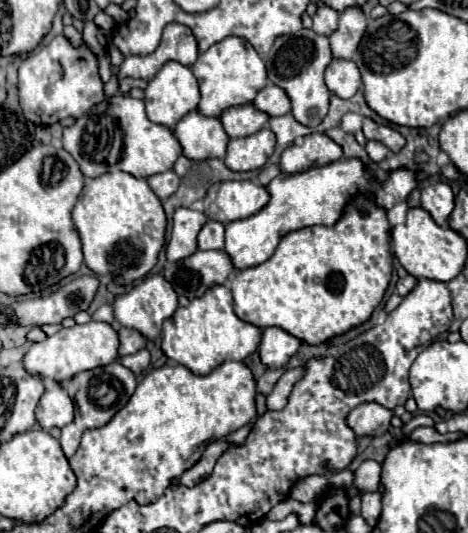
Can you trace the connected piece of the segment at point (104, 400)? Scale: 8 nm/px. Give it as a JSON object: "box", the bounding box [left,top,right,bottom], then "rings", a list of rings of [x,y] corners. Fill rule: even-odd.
{"box":[59,361,137,457],"rings":[[[113,361],[113,363],[109,363],[107,367],[99,367],[99,369],[83,371],[83,373],[79,373],[79,375],[75,375],[75,377],[67,383],[67,387],[65,387],[65,391],[69,393],[69,397],[75,401],[75,419],[73,419],[73,423],[69,423],[69,425],[65,425],[65,427],[61,429],[59,441],[61,441],[63,453],[65,453],[67,457],[71,457],[71,455],[77,451],[79,441],[81,441],[81,435],[83,435],[87,429],[97,429],[97,427],[107,425],[107,423],[113,419],[113,415],[115,415],[117,411],[121,411],[121,407],[125,407],[125,403],[127,403],[129,397],[133,395],[135,387],[137,387],[137,379],[135,379],[133,371],[127,369],[127,367],[123,367],[119,361]],[[89,385],[95,385],[95,387],[97,387],[95,395],[89,393]]]}

